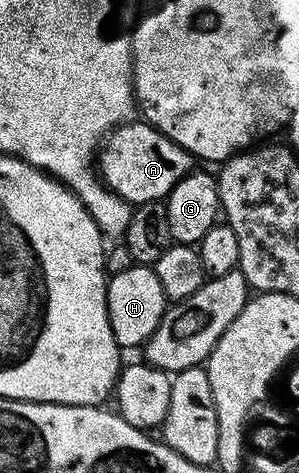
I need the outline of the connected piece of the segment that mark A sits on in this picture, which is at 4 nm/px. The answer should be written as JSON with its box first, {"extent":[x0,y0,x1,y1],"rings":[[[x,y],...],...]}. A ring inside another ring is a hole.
{"extent":[96,122,195,206],"rings":[[[145,122],[121,124],[106,137],[97,157],[96,168],[100,179],[131,206],[153,200],[165,201],[166,195],[195,167],[195,157],[184,146],[172,142],[160,130]]]}

